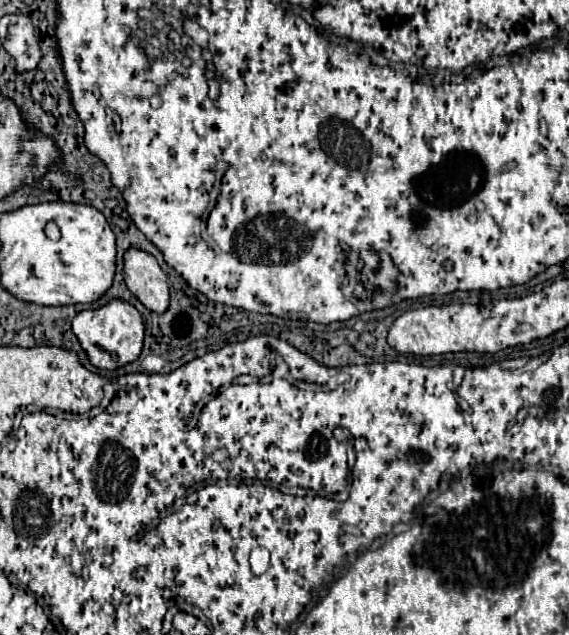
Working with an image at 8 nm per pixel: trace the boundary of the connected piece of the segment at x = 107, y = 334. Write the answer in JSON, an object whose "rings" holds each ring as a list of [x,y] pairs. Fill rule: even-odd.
{"rings":[[[114,299],[106,303],[100,309],[94,311],[80,311],[74,321],[72,321],[72,331],[78,337],[82,349],[86,351],[90,363],[98,369],[110,369],[114,371],[116,367],[124,367],[132,361],[136,361],[142,353],[142,339],[144,339],[144,323],[136,307],[122,299]],[[110,355],[118,355],[118,363],[112,363]]]}

